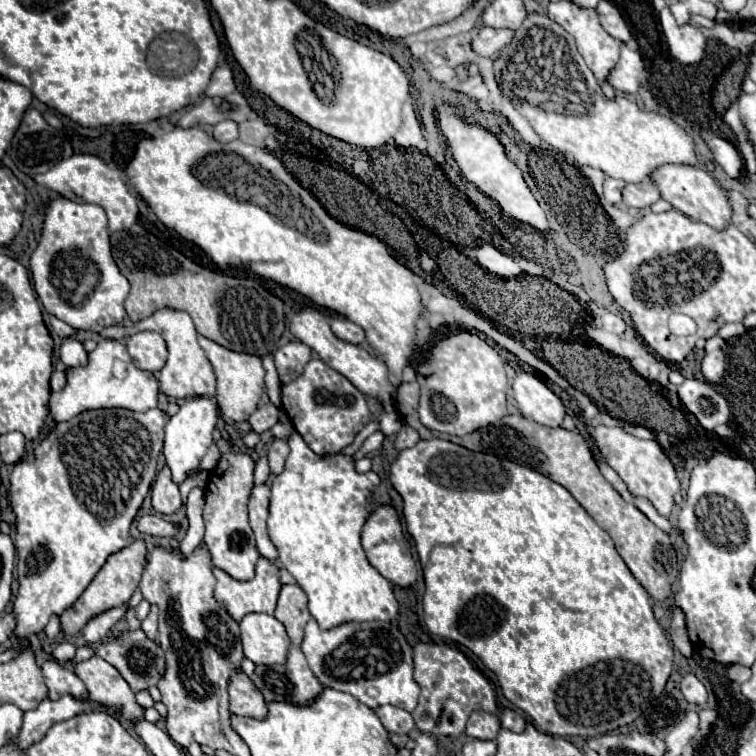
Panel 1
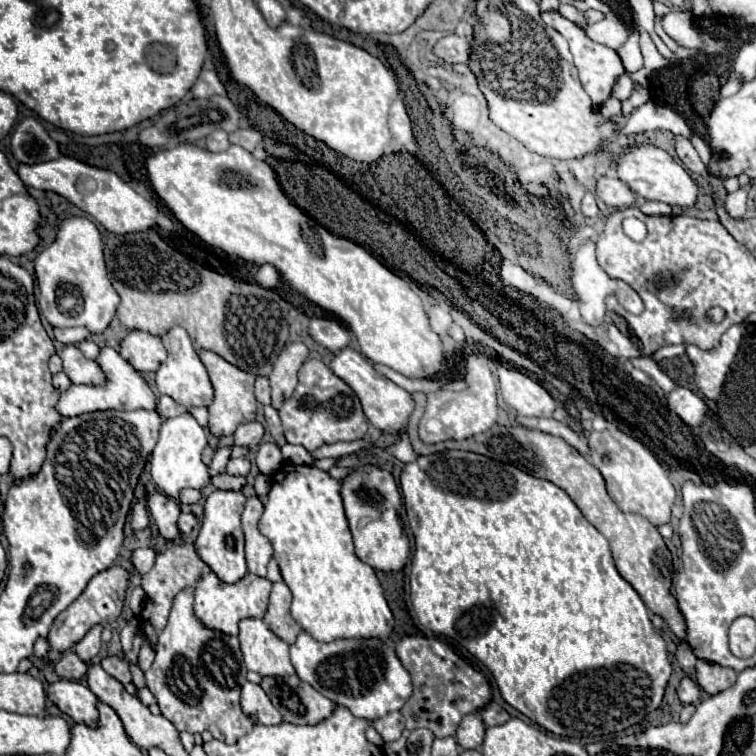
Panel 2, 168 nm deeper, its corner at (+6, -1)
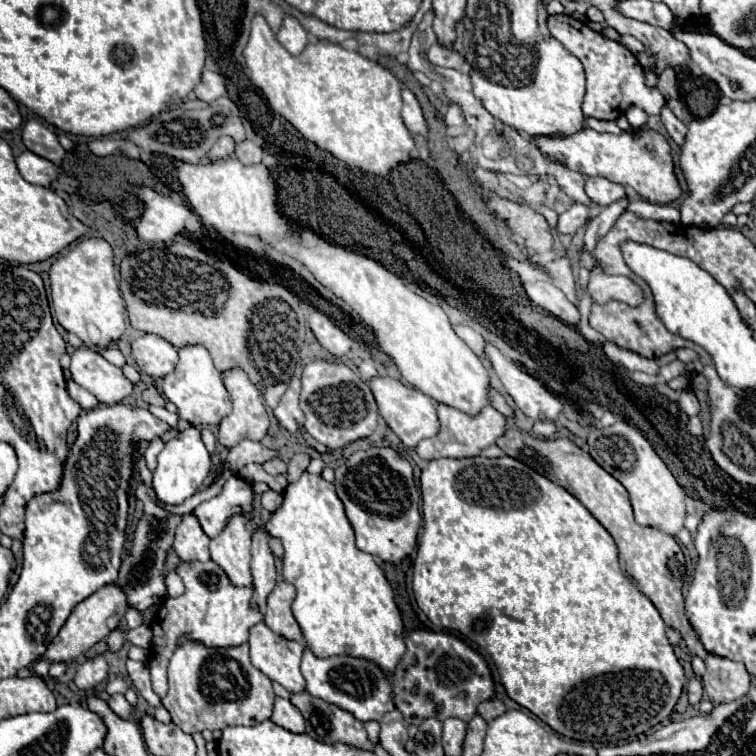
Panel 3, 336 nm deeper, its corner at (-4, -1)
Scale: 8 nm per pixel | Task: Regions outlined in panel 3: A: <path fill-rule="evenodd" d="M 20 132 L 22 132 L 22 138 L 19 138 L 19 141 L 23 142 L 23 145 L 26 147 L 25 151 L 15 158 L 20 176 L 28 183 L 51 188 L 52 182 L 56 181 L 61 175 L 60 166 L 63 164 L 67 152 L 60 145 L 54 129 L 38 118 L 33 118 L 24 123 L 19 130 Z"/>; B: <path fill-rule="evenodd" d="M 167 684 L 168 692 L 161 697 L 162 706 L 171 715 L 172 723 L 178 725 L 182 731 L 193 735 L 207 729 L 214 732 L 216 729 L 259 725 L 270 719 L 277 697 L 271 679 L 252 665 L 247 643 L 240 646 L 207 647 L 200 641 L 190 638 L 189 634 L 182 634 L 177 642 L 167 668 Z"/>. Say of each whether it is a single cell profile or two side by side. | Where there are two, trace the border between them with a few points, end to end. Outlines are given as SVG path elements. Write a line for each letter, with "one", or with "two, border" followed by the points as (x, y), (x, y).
A: two, border (25, 150), (31, 150), (37, 156), (47, 158), (59, 167)
B: one

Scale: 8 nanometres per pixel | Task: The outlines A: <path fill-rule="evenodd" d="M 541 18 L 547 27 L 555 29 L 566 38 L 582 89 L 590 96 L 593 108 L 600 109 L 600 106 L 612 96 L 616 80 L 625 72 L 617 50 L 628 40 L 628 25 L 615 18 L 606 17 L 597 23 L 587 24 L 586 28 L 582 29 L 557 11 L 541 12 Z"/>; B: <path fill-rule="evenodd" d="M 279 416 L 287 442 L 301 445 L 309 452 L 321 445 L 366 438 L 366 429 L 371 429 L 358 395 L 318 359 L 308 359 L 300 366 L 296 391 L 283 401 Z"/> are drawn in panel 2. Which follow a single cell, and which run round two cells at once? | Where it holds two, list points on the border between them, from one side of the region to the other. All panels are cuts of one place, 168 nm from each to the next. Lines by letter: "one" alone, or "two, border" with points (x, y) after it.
A: two, border (584, 29), (584, 32), (594, 41), (616, 50)
B: one

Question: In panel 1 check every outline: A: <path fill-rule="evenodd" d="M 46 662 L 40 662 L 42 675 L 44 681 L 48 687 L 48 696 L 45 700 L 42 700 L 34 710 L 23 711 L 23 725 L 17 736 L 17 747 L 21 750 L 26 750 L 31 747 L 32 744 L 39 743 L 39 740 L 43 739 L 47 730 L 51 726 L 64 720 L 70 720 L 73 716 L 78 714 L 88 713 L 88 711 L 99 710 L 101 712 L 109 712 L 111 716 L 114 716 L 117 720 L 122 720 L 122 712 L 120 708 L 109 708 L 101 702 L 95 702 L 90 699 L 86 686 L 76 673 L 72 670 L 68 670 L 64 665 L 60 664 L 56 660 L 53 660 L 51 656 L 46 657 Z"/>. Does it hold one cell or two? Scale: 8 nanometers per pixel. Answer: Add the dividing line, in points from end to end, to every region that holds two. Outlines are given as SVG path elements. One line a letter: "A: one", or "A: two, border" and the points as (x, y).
A: two, border (46, 697), (56, 699), (61, 694), (67, 692), (77, 697), (88, 697)

